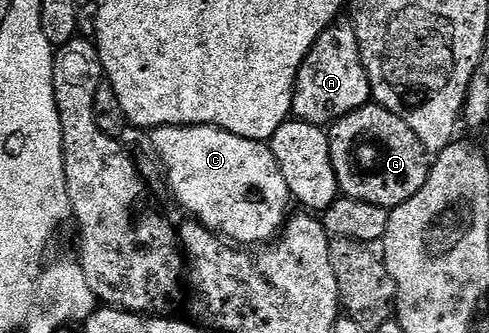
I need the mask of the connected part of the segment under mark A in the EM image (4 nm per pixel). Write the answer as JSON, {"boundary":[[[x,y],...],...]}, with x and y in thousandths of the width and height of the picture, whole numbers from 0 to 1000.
{"boundary":[[[718,66],[677,69],[654,102],[644,135],[630,150],[630,168],[609,207],[605,261],[597,273],[597,345],[607,360],[663,387],[708,339],[746,321],[759,297],[761,258],[736,168],[732,111]]]}

